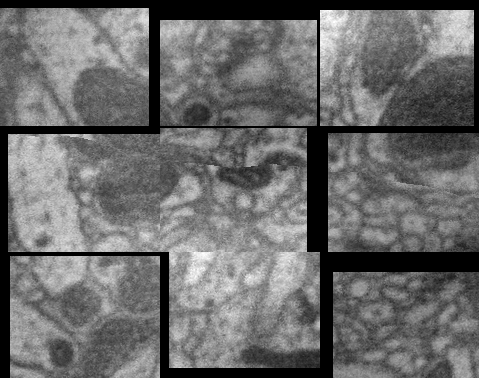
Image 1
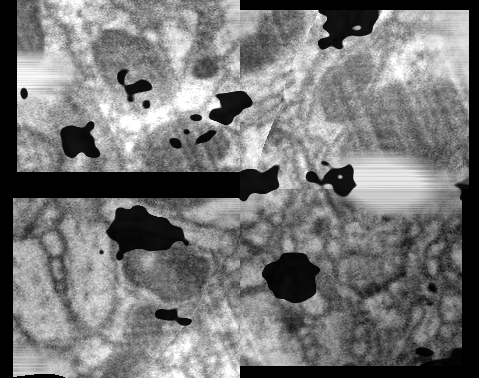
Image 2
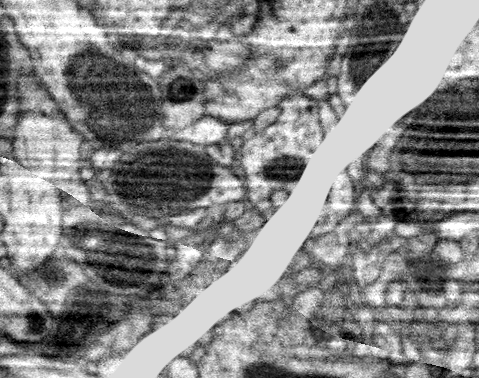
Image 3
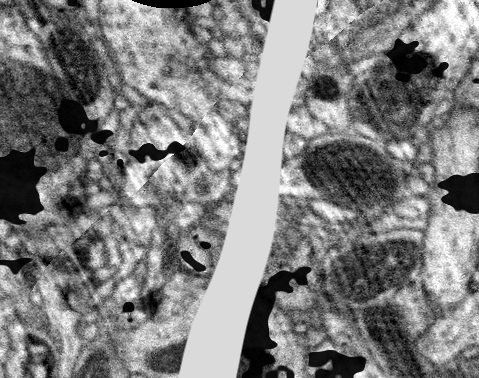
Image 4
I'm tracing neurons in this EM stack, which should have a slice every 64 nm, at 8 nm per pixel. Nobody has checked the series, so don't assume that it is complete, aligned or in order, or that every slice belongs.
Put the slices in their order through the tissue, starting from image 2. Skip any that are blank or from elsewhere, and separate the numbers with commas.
2, 4, 3, 1

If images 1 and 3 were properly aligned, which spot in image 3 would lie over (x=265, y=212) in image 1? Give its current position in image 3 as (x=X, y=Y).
(x=325, y=233)

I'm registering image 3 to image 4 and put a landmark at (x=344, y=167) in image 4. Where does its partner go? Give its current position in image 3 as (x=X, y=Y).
(x=169, y=174)

